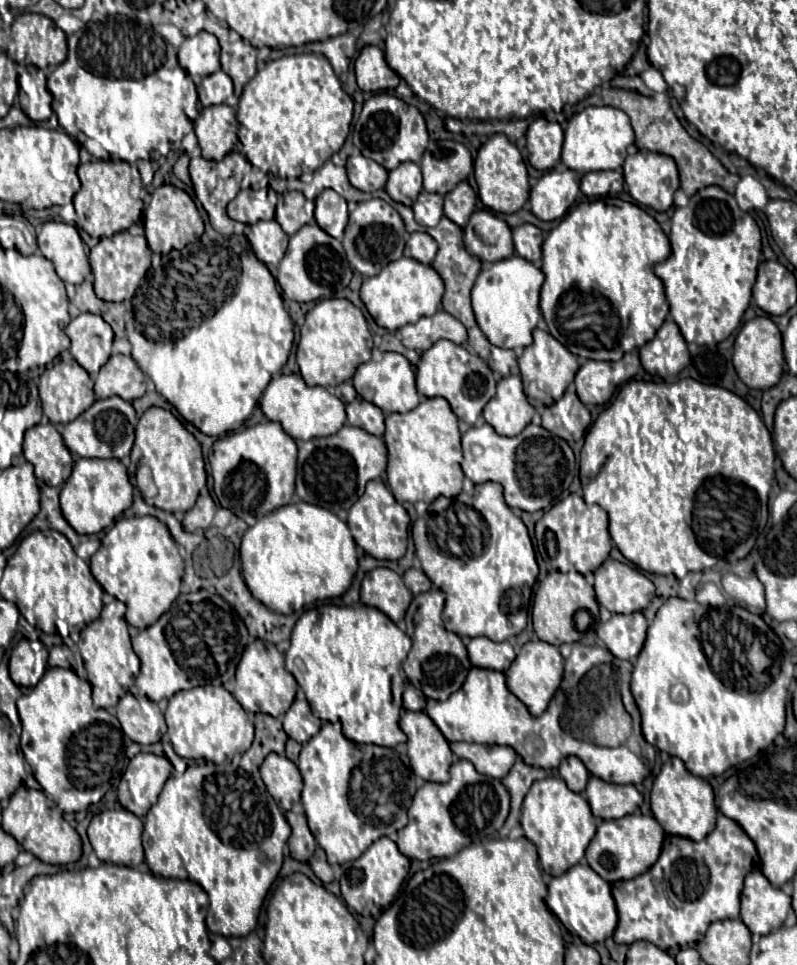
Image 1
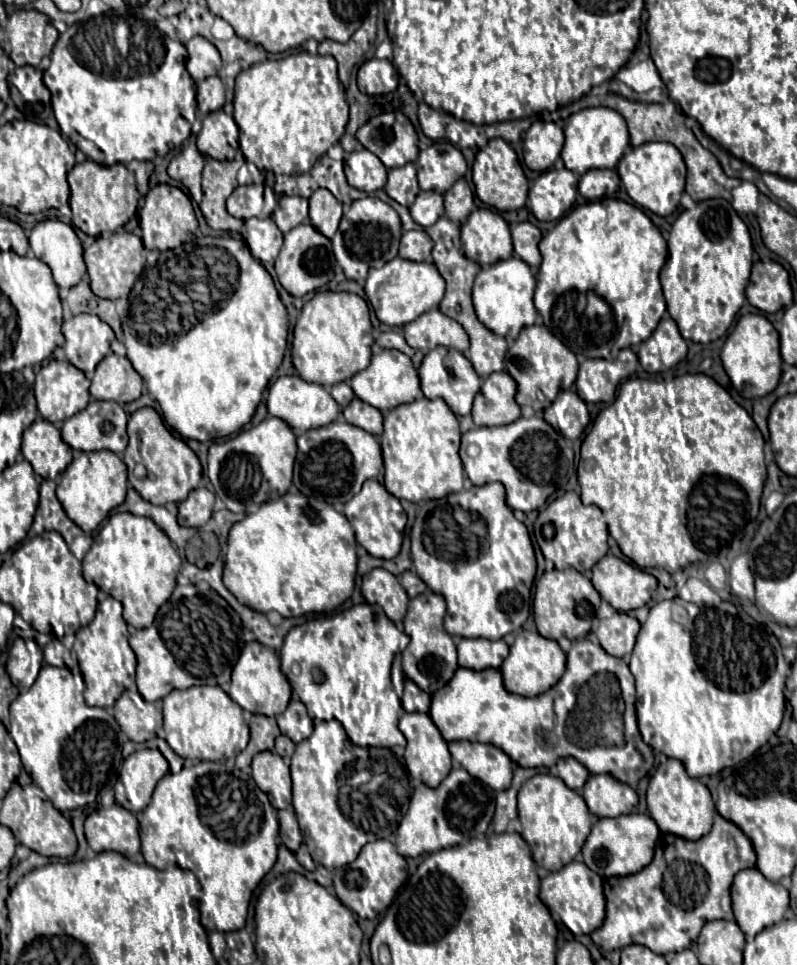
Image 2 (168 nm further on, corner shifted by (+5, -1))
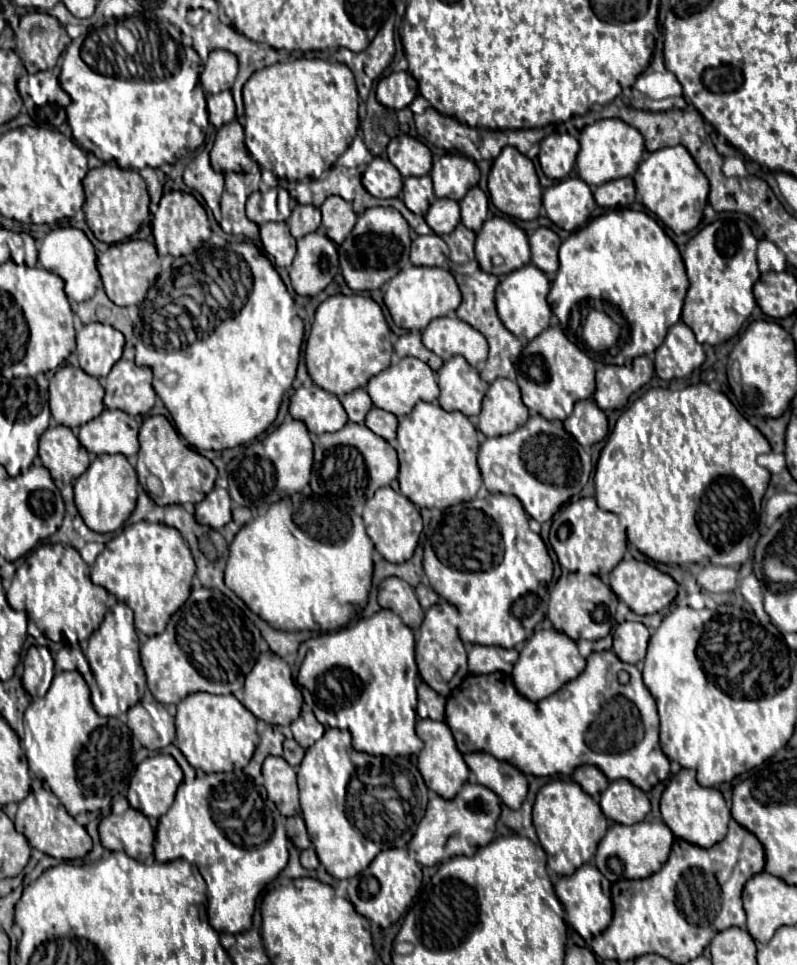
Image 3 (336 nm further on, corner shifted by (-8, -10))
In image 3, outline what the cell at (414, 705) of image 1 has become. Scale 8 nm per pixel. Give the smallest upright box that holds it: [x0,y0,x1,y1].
[417,682,445,720]

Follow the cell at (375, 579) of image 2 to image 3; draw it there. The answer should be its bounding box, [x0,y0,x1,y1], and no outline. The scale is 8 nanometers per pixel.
[379,578,423,630]

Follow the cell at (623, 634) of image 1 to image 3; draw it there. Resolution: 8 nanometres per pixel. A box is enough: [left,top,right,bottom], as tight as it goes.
[612,622,649,664]

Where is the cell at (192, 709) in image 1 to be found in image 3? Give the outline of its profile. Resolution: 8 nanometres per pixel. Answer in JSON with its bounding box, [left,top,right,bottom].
[174,692,259,772]

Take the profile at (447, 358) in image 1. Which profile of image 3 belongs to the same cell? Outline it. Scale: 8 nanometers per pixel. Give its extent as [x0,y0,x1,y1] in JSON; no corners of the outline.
[437,358,489,416]

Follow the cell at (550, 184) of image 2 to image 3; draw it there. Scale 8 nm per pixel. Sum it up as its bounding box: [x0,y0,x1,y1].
[543,176,595,232]

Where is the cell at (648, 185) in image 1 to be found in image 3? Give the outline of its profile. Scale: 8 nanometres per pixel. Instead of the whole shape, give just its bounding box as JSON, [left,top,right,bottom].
[633,146,709,234]

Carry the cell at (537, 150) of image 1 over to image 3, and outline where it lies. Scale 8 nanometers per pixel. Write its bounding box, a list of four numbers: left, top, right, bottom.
[539,134,579,178]

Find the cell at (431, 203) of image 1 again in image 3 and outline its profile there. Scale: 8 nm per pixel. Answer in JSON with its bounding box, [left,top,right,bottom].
[425,198,459,236]

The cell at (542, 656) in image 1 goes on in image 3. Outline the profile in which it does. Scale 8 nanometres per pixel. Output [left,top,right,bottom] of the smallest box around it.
[513,630,585,702]

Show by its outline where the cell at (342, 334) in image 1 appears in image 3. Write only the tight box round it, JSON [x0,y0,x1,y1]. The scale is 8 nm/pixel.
[305,296,393,396]

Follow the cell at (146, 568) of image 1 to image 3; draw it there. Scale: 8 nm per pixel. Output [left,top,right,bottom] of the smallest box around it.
[91,522,195,636]

